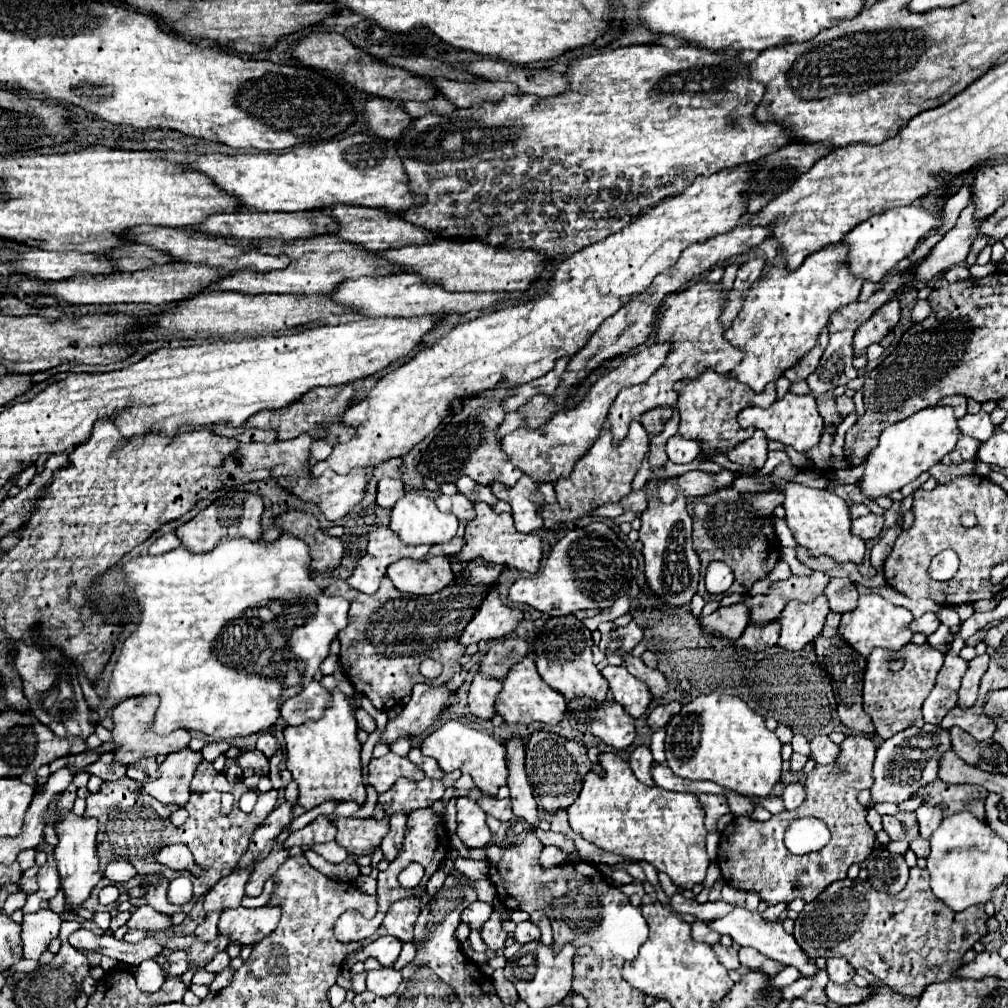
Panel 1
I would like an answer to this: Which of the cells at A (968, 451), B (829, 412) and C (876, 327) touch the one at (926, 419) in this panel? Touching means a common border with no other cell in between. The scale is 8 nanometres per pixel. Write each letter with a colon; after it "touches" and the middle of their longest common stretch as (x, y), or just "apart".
A: touches (952, 449)
B: apart
C: apart

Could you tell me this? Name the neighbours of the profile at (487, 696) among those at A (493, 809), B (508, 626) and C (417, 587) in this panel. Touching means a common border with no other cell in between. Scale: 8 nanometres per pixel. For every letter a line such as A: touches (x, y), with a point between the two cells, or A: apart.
A: apart
B: apart
C: apart

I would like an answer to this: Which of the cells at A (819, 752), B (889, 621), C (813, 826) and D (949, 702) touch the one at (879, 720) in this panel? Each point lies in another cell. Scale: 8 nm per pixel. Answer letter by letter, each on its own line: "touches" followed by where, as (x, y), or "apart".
A: apart
B: touches (888, 649)
C: apart
D: touches (931, 689)

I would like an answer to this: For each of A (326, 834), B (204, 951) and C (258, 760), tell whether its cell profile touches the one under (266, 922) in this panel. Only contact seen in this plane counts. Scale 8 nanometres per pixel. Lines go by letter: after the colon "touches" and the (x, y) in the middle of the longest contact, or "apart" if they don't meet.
A: apart
B: touches (225, 934)
C: apart

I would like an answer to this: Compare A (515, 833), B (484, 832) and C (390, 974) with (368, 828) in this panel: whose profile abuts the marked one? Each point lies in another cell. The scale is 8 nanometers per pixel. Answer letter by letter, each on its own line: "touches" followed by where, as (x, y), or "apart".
A: apart
B: apart
C: apart

